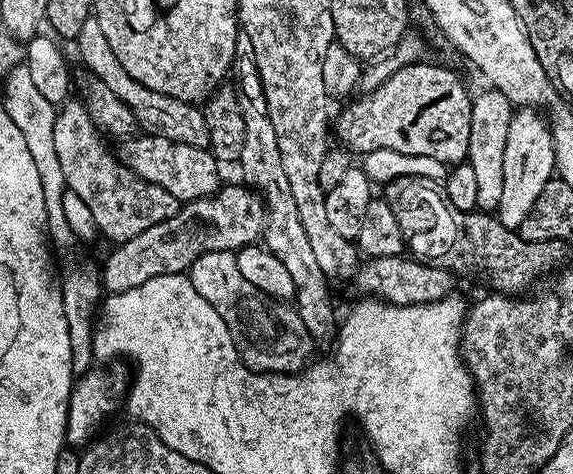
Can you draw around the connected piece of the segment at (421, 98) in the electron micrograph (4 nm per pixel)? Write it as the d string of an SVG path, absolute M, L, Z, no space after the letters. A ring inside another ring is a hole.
M420 61L409 63L397 69L389 81L377 89L360 94L346 104L348 106L333 119L333 135L340 139L351 151L359 151L365 156L373 150L391 149L397 153L424 155L435 164L454 165L464 162L469 149L470 113L472 92L463 88L463 83L447 67L438 67L435 63Z

